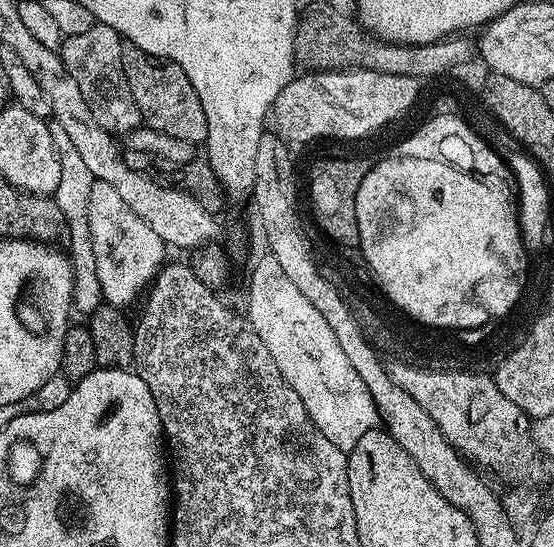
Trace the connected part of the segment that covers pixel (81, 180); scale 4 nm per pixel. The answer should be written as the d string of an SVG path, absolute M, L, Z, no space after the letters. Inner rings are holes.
M52 119L49 123L49 134L53 134L53 146L57 146L57 154L61 158L61 182L57 182L53 199L57 206L61 206L61 214L65 214L67 240L69 245L71 244L69 255L71 269L75 274L75 293L71 296L71 303L78 315L80 312L83 318L90 318L93 310L97 310L97 306L104 303L100 279L96 273L96 259L93 256L93 239L89 226L89 200L96 179L93 174L89 174L85 161L81 159L81 154L77 154L73 141L69 139L69 134L65 134L61 122Z

